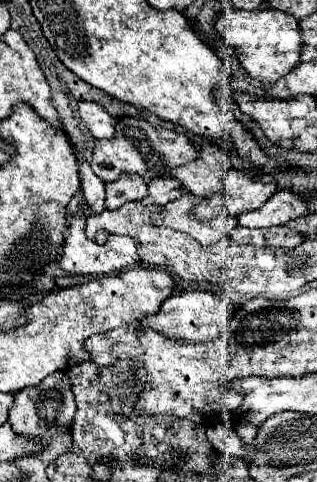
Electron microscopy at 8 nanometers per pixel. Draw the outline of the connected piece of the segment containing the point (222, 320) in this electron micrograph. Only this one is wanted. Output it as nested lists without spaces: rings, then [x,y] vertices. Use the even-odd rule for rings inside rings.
[[[185,291],[185,295],[173,295],[169,297],[159,313],[145,317],[145,321],[141,321],[141,327],[151,327],[167,337],[173,339],[185,339],[189,343],[201,343],[201,341],[213,341],[213,337],[217,337],[221,333],[221,329],[229,323],[229,319],[233,317],[233,301],[227,297],[221,297],[217,293],[211,291]]]

